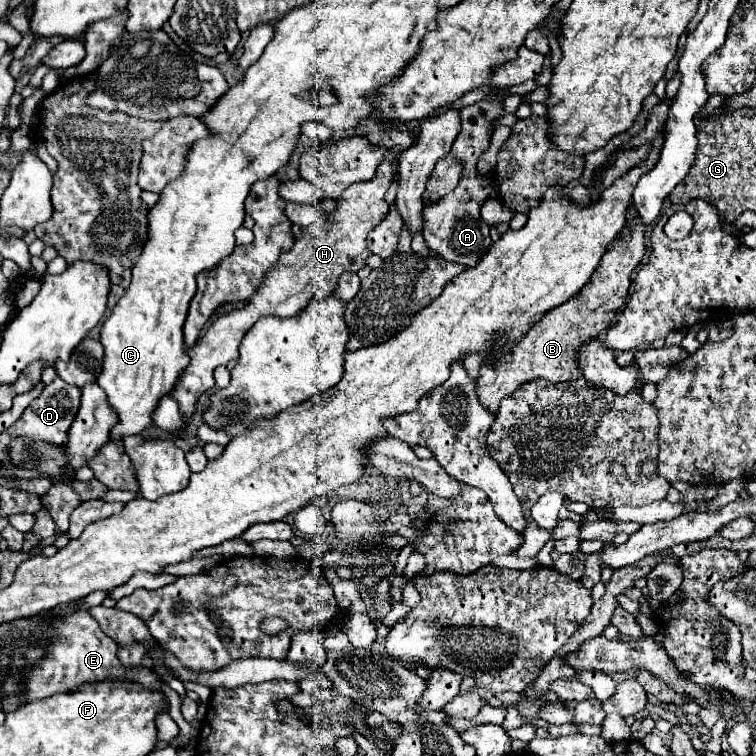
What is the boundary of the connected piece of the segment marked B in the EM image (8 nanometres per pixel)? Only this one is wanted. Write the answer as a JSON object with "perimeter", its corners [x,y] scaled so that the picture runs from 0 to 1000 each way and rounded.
{"perimeter":[[[839,272],[831,278],[828,288],[828,296],[836,296],[836,317],[831,323],[810,320],[780,373],[759,394],[754,394],[743,405],[735,405],[733,410],[725,410],[709,429],[701,431],[696,444],[677,458],[677,466],[653,481],[653,487],[648,487],[646,481],[635,487],[635,497],[630,503],[630,521],[638,537],[643,537],[651,548],[659,545],[664,526],[672,526],[675,521],[680,521],[680,516],[685,516],[685,511],[693,511],[706,500],[741,505],[746,500],[759,503],[770,497],[770,487],[765,484],[767,460],[775,452],[791,447],[796,437],[804,437],[810,431],[815,415],[831,394],[833,362],[847,349],[854,331],[852,296],[844,294]]]}

